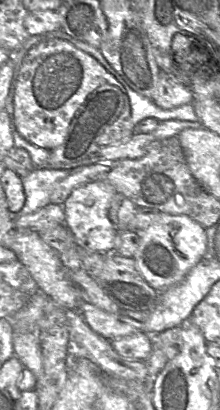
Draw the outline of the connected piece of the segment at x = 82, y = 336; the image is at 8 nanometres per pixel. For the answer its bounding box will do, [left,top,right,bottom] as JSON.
[66,310,153,380]

